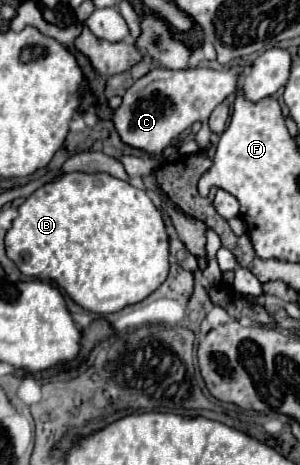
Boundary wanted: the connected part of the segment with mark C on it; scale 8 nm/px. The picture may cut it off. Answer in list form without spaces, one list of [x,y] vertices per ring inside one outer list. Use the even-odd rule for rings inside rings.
[[[153,68],[143,78],[135,80],[131,88],[127,88],[121,106],[113,112],[113,124],[119,134],[119,138],[133,148],[143,150],[145,154],[151,154],[151,158],[161,158],[163,150],[173,144],[183,130],[187,130],[193,122],[207,122],[209,114],[217,104],[221,104],[229,94],[235,92],[237,86],[237,70],[235,68],[223,68],[223,70],[211,70],[211,68],[191,68],[191,70],[165,70],[165,68]]]

